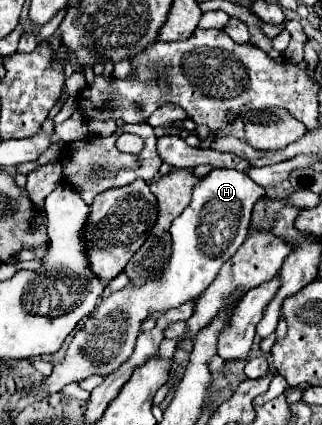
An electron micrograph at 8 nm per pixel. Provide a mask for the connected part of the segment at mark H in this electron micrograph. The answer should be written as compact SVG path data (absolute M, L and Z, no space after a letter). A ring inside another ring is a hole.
M212 168L206 176L202 176L192 190L192 202L170 228L172 256L162 274L140 288L126 286L124 290L114 292L102 300L96 312L88 316L84 328L74 334L64 362L56 364L52 374L40 386L16 390L18 398L60 392L66 384L80 382L90 374L108 376L122 362L126 362L134 350L136 336L140 334L140 322L150 312L164 312L200 296L204 288L208 288L208 284L216 278L222 264L236 254L236 250L248 238L250 212L262 194L264 190L238 170Z

